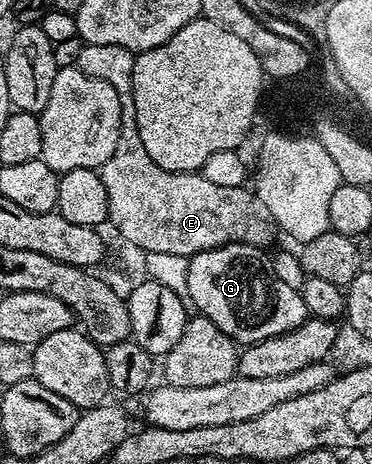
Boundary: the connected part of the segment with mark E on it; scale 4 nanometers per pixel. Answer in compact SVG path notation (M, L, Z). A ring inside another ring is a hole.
M93 43L92 45L84 44L77 62L77 67L81 71L85 71L85 75L93 75L97 79L105 79L105 83L109 83L109 87L113 87L113 91L117 91L117 99L121 99L121 131L117 139L117 147L113 147L113 155L109 155L109 159L105 159L103 168L98 170L99 177L105 183L105 195L109 195L109 211L107 215L110 224L115 224L116 231L131 244L129 246L142 251L144 254L152 253L153 251L165 251L168 255L181 255L190 259L196 253L206 249L216 249L222 245L232 245L233 243L252 245L255 249L262 250L264 248L263 245L269 244L274 239L275 233L277 234L277 226L273 215L269 213L269 208L265 207L265 204L262 203L254 191L243 185L238 185L237 187L217 187L217 183L209 183L209 179L205 179L202 172L174 173L173 171L165 171L161 167L157 167L157 163L153 163L153 159L149 159L149 151L145 151L145 143L141 143L141 135L137 131L137 123L135 122L135 104L133 103L133 63L135 58L136 54L125 47L117 47L113 43Z

